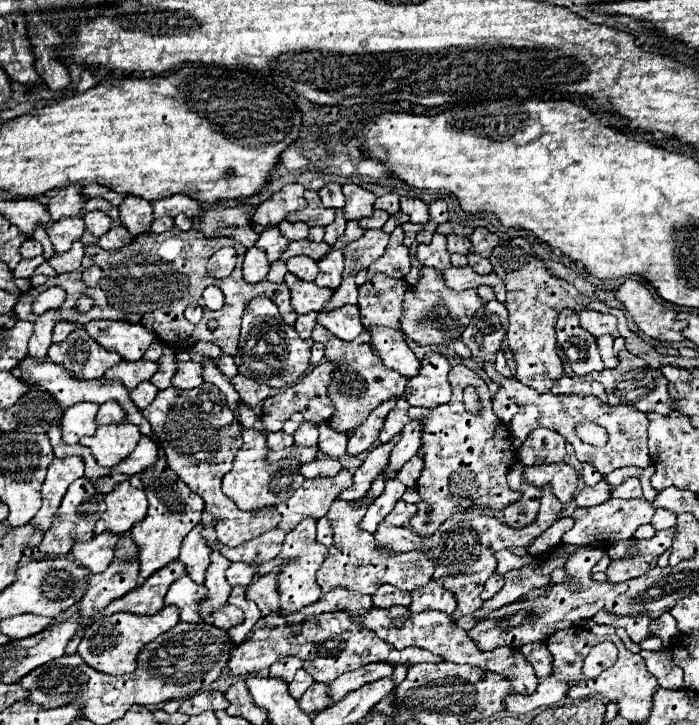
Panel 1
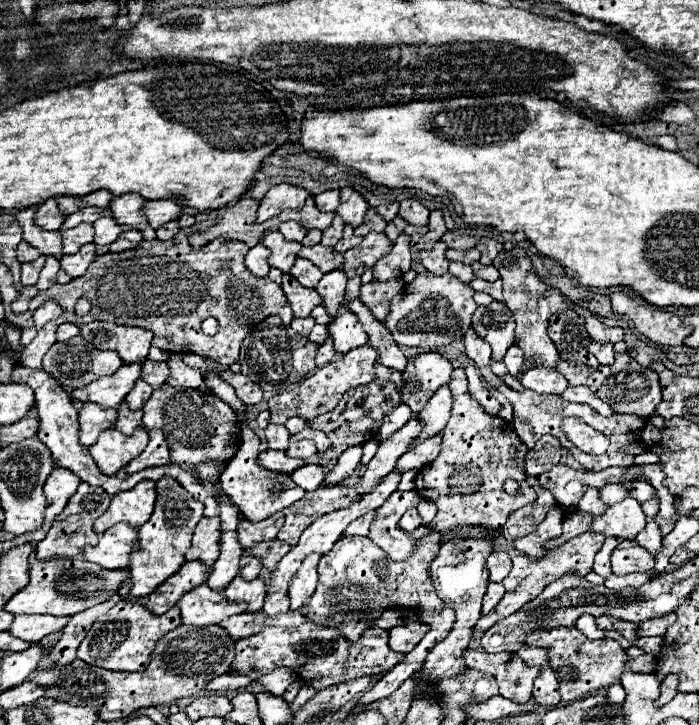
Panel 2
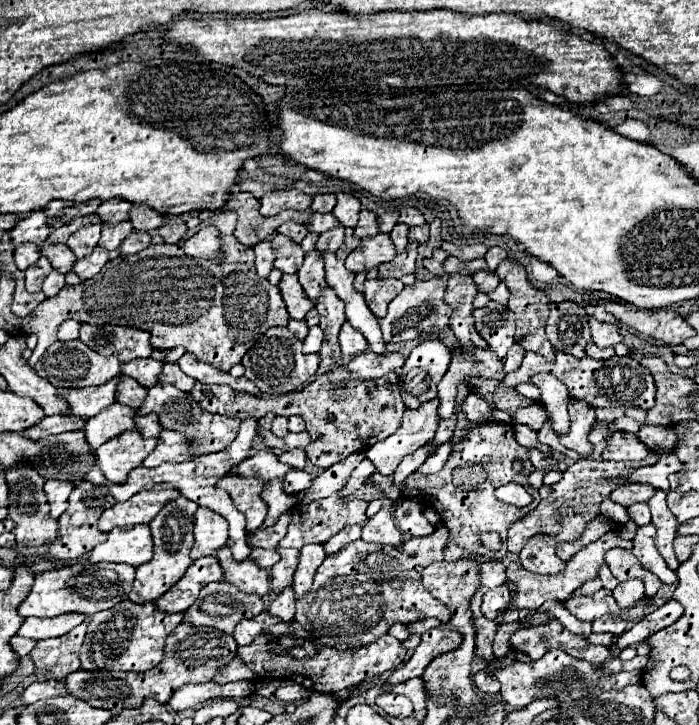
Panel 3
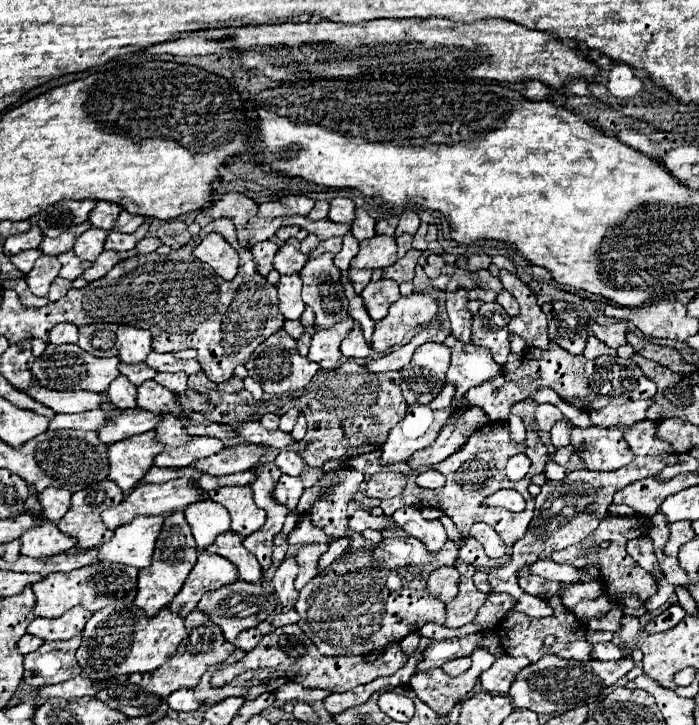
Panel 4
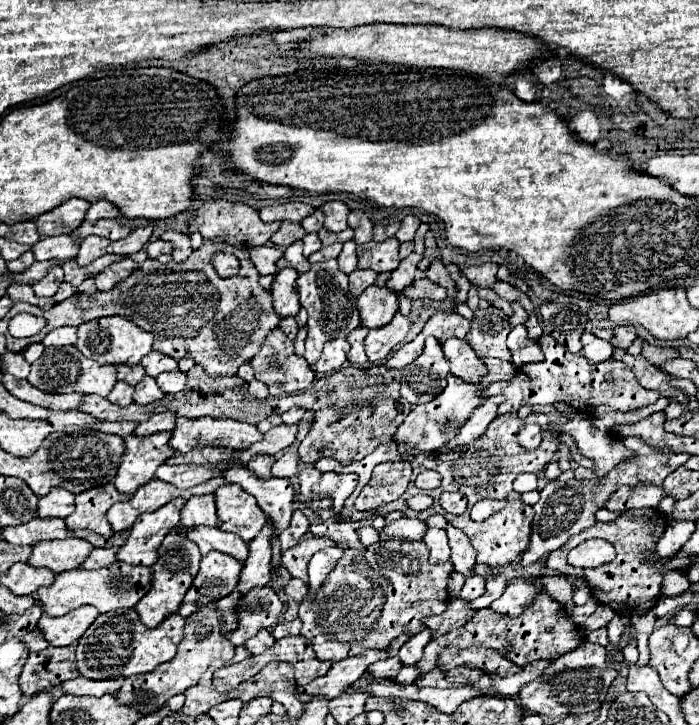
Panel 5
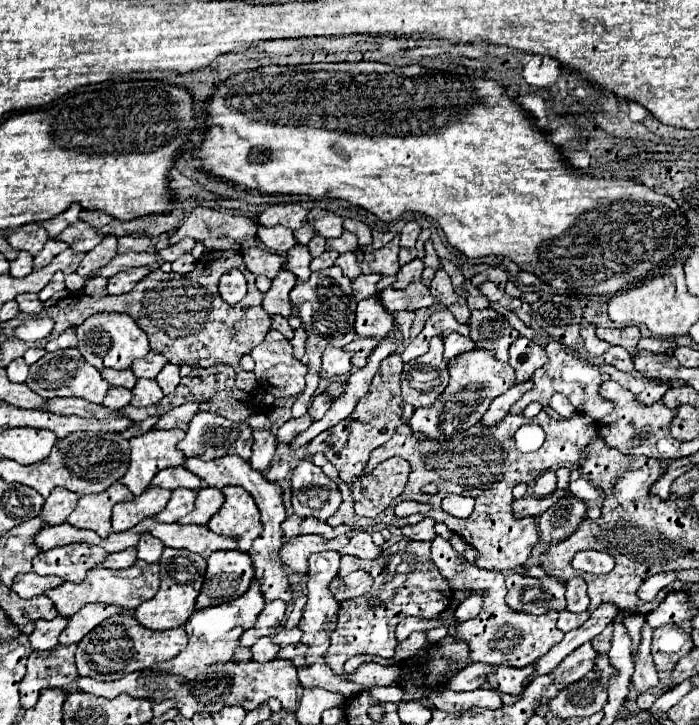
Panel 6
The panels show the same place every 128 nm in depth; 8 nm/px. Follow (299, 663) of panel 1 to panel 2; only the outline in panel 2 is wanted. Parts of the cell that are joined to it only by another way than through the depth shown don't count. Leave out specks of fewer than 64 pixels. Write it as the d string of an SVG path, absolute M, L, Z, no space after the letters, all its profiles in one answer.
M280 667L259 678L258 682L265 687L266 691L275 696L281 696L296 679L297 674L293 669Z

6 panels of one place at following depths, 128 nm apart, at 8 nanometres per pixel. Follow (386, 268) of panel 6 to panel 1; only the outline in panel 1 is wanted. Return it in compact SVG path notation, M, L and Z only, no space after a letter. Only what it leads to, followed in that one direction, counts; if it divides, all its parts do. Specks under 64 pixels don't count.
M366 230L362 238L344 248L344 272L342 276L356 276L360 270L366 270L376 258L384 254L388 246L388 234L384 230Z

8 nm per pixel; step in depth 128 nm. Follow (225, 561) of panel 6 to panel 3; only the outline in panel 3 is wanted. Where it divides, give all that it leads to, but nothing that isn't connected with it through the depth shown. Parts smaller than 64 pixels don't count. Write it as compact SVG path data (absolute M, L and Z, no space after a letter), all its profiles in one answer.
M214 556L198 558L190 564L186 574L154 604L162 612L184 612L184 608L194 604L204 584L220 582L220 580L222 580L222 568Z

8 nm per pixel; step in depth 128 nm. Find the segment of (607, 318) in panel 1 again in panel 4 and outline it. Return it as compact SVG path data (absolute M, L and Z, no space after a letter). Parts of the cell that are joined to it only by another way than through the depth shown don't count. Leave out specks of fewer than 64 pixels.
M592 322L590 324L590 332L598 340L602 340L606 346L610 346L610 348L618 348L618 346L626 344L626 338L624 338L624 334L626 334L626 322L614 322L610 326L600 326L600 324Z

